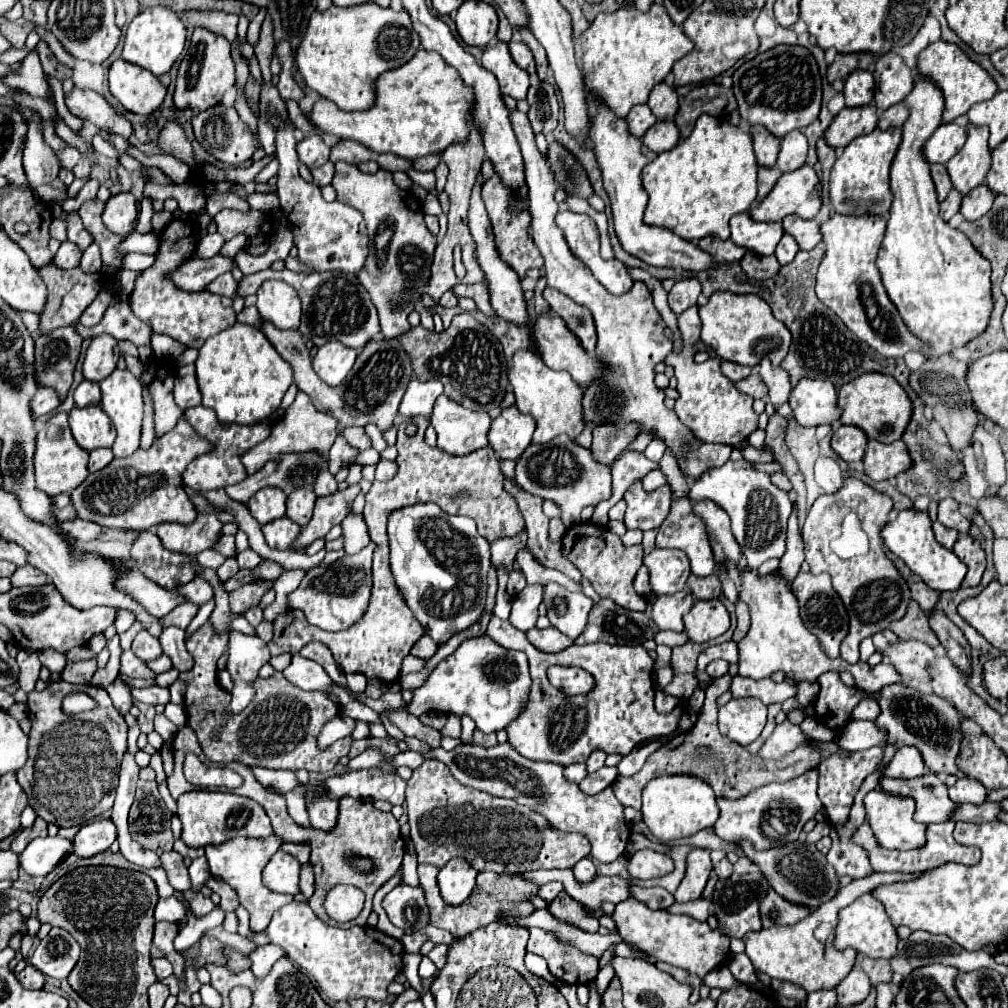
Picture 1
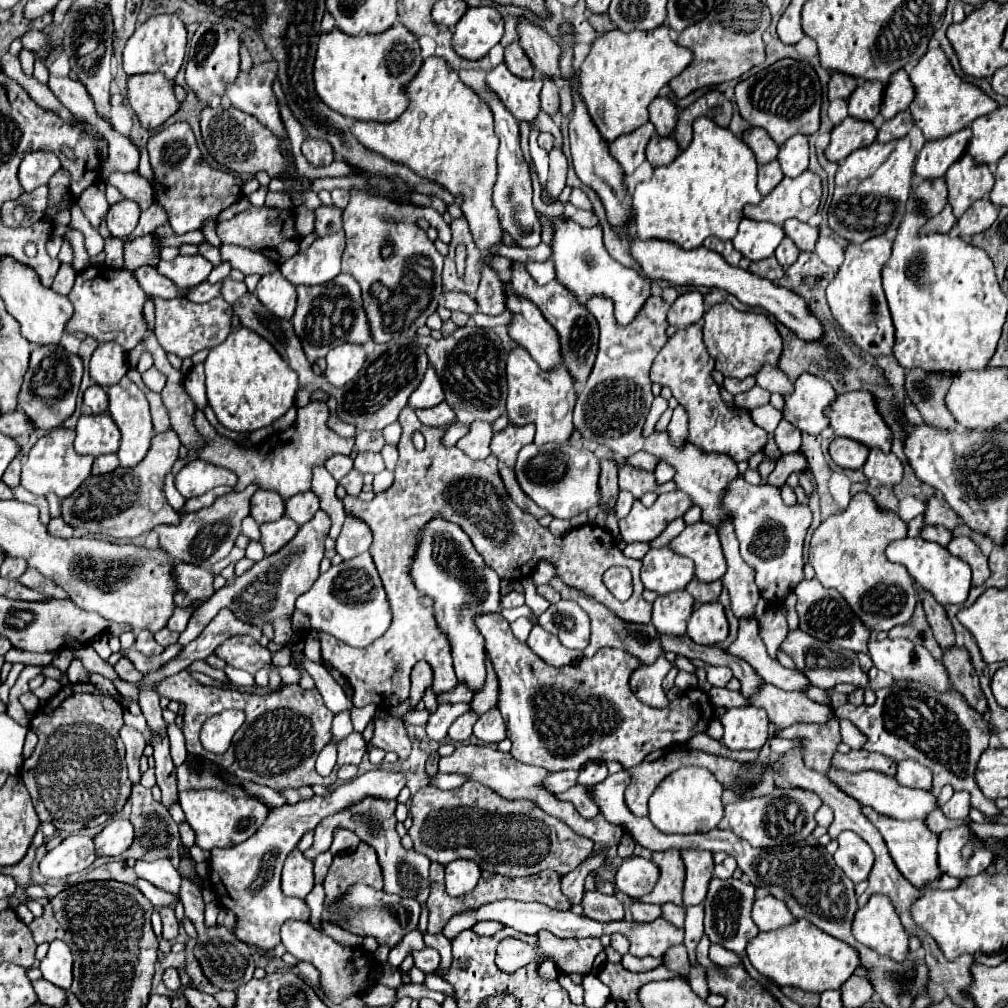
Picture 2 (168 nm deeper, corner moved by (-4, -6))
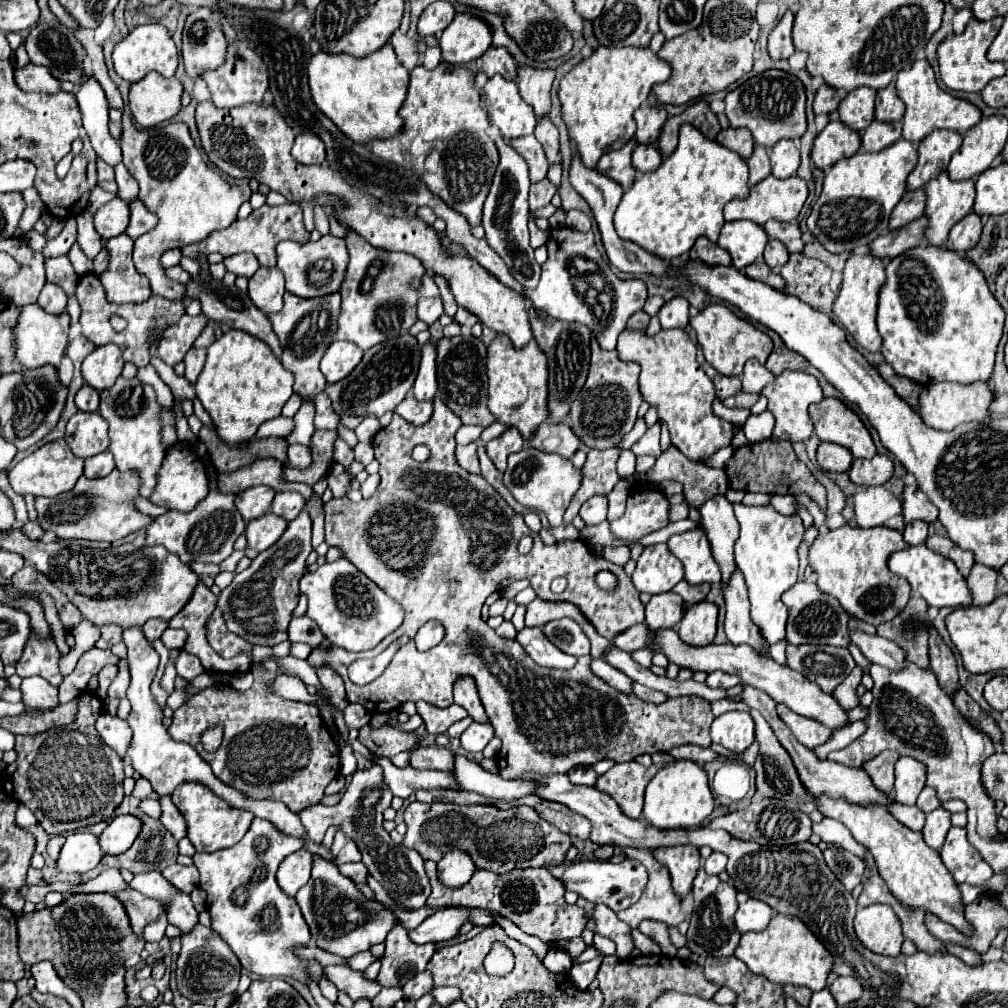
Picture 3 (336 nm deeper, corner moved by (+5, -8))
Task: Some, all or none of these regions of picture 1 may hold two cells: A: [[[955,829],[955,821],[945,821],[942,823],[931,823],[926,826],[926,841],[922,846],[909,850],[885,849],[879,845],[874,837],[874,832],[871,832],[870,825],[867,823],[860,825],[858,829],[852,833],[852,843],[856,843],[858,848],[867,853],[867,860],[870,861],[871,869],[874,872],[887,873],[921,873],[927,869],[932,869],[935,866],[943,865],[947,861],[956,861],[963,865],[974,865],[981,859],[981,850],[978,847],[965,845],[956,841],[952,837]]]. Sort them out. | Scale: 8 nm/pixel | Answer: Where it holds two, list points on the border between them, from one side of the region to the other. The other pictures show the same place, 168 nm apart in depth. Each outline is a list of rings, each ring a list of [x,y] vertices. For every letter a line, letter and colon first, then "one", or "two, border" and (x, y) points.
A: one

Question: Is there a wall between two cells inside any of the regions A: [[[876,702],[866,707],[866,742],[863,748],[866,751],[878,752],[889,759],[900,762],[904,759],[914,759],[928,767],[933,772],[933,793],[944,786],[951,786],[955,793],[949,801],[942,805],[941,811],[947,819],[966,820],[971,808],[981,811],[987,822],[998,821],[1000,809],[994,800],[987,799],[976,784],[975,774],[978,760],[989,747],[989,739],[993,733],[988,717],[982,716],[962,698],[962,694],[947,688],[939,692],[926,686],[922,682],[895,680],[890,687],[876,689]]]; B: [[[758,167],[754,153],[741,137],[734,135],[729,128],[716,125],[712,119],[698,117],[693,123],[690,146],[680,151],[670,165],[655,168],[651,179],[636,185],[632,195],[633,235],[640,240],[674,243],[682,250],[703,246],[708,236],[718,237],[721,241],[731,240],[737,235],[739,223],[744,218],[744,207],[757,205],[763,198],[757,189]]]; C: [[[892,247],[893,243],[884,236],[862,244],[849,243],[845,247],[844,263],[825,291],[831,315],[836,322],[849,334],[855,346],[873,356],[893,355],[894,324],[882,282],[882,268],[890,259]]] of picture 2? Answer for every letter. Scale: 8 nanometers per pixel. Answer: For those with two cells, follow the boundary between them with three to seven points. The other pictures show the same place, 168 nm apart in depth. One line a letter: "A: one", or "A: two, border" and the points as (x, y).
A: two, border (955, 791), (964, 790), (969, 795), (971, 807)
B: one
C: one

